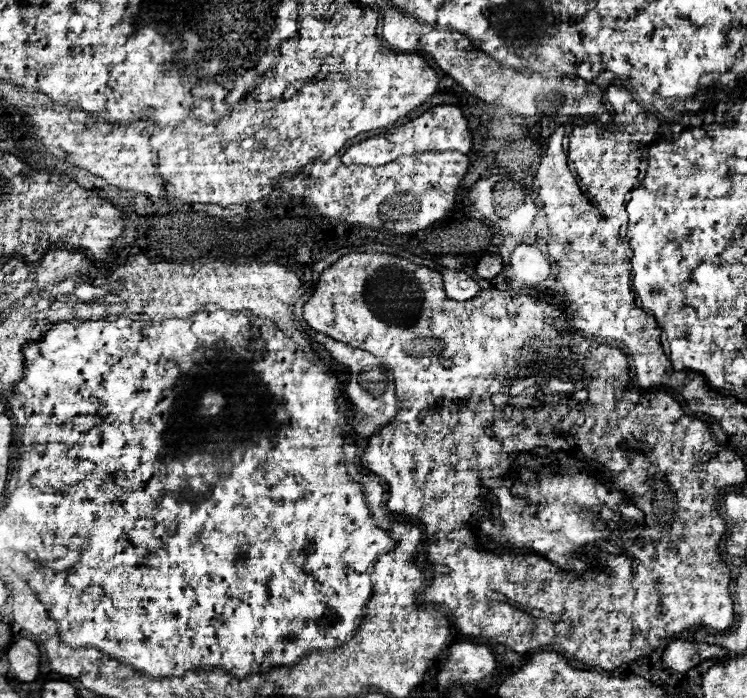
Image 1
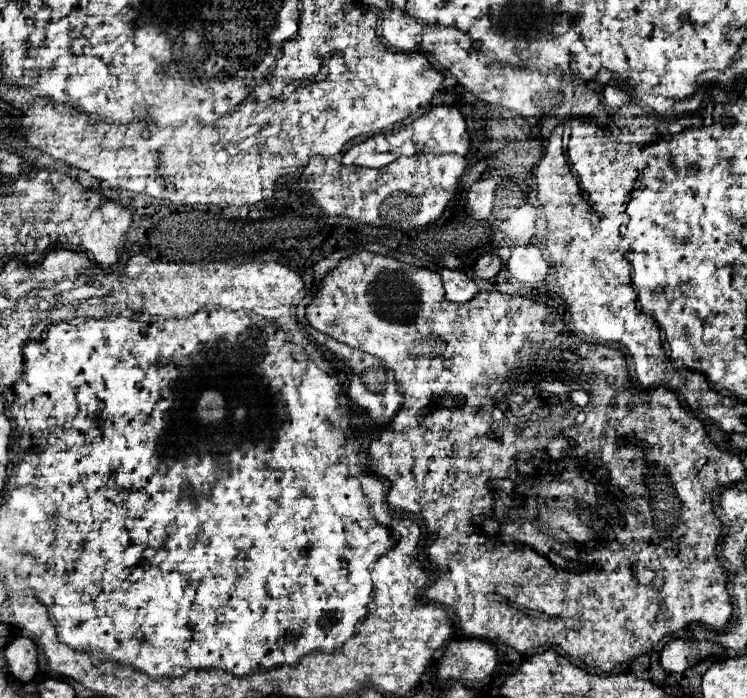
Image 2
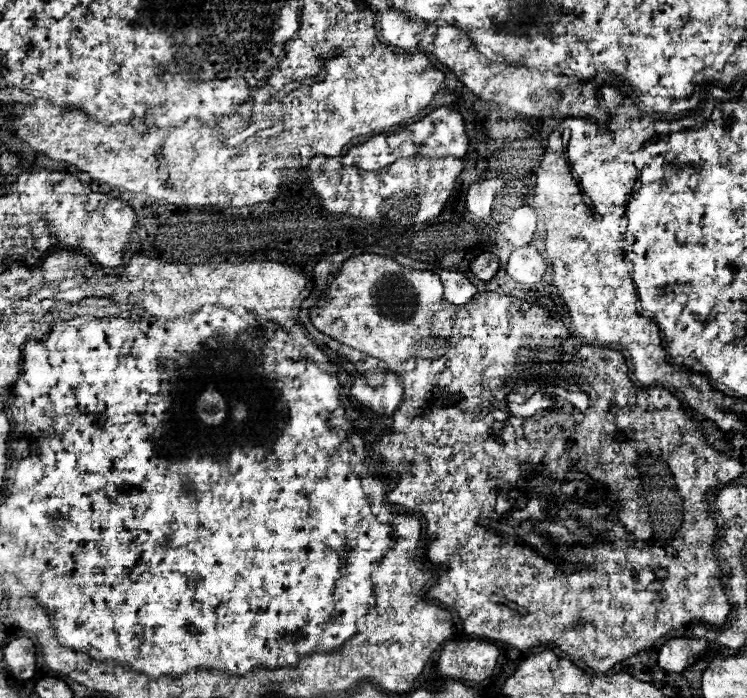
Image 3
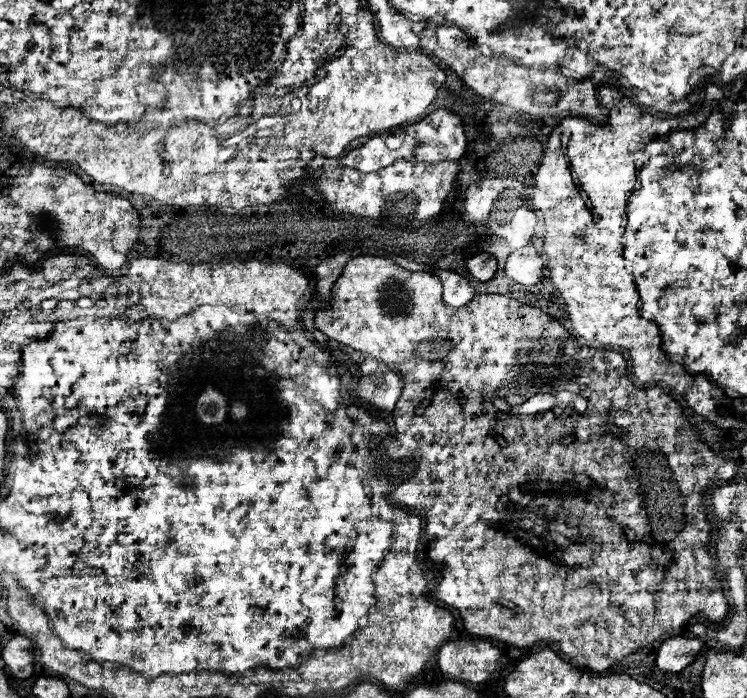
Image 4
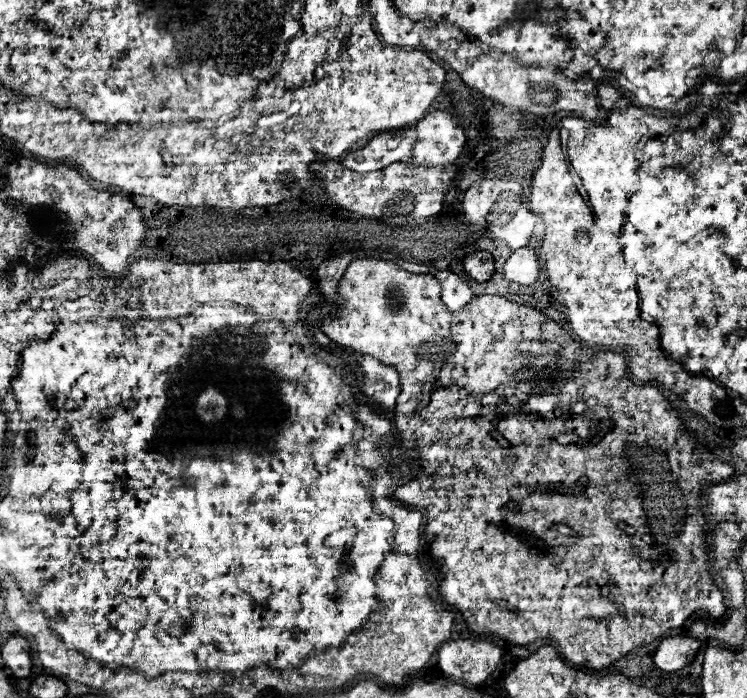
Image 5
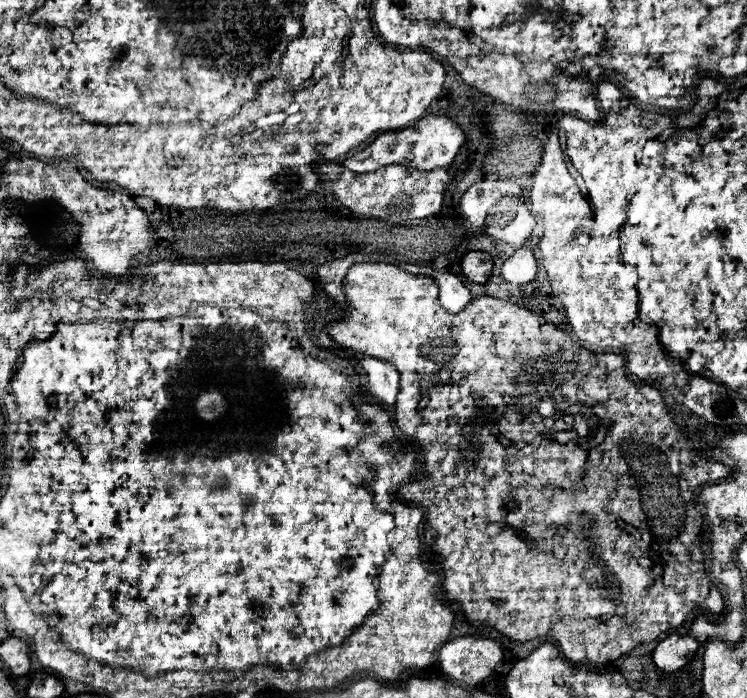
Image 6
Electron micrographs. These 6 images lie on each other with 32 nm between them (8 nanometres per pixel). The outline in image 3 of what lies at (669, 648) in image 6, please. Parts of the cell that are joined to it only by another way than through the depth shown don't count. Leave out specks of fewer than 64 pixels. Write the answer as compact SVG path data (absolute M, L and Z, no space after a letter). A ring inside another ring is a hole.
M672 638L658 652L658 666L668 672L682 672L692 666L702 650L710 650L710 642L706 640L688 640L688 638Z

